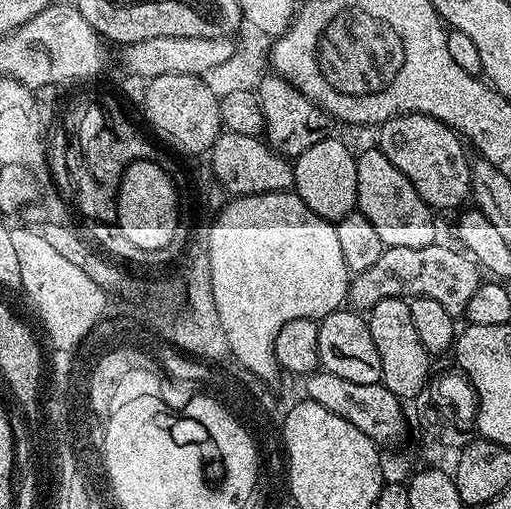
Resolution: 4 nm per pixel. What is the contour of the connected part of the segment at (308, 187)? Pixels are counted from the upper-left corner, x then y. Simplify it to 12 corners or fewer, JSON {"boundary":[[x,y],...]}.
{"boundary":[[338,137],[294,159],[294,193],[334,224],[357,206],[356,155]]}

